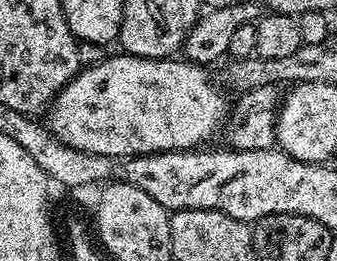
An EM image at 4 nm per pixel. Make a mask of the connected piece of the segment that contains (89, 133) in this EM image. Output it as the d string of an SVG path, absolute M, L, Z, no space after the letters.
M121 55L122 57L107 56L103 61L97 61L94 64L87 64L85 67L79 68L78 74L69 81L62 90L58 92L58 96L53 98L52 104L49 106L50 123L48 122L48 130L50 135L59 142L60 145L66 145L74 148L76 151L95 152L96 155L112 156L117 158L144 157L147 155L157 155L160 153L173 153L175 151L194 151L205 141L210 141L214 137L214 132L223 128L224 122L228 116L228 101L226 105L227 94L223 92L217 84L216 86L210 82L210 77L205 68L188 62L184 59L155 59L152 57L131 57L129 55Z

